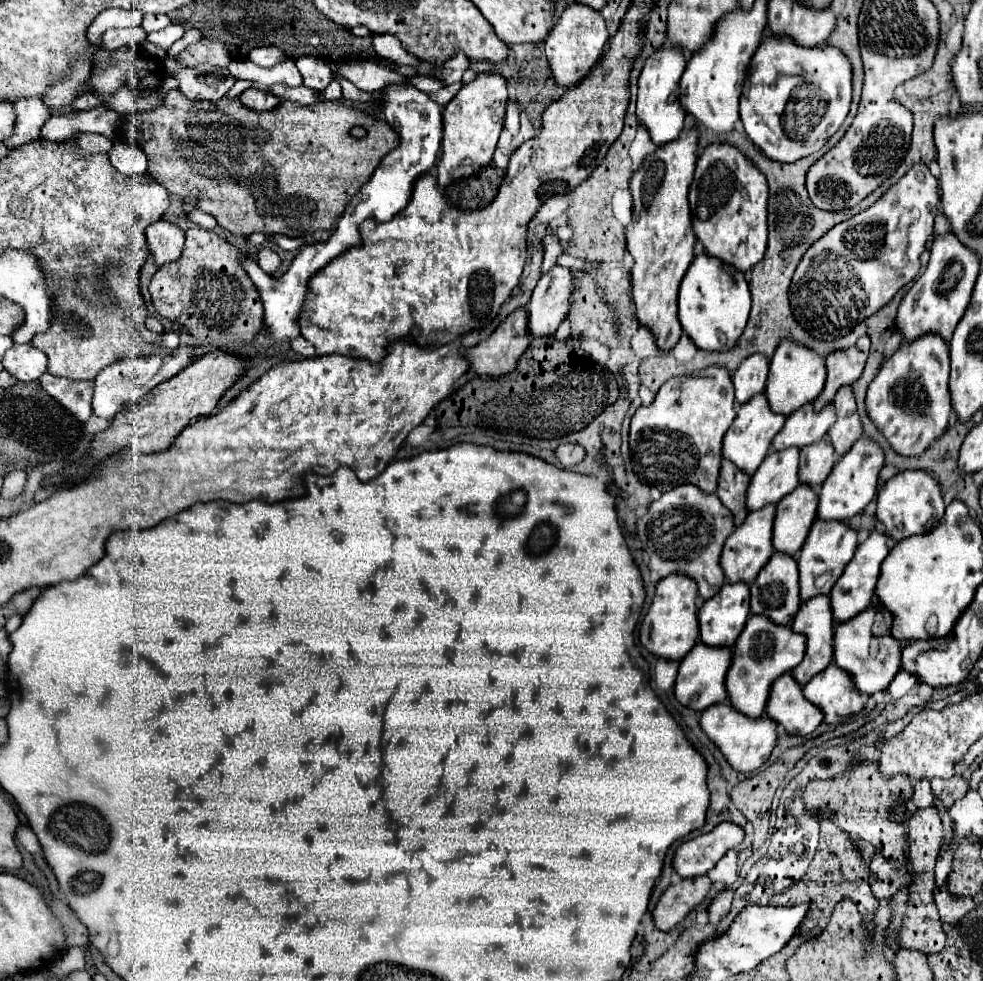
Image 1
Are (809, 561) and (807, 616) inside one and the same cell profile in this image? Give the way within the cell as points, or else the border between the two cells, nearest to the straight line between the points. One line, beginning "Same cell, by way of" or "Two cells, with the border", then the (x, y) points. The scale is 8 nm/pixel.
Two cells, with the border (801, 602), (807, 602), (808, 600), (815, 598), (816, 596), (829, 596)

